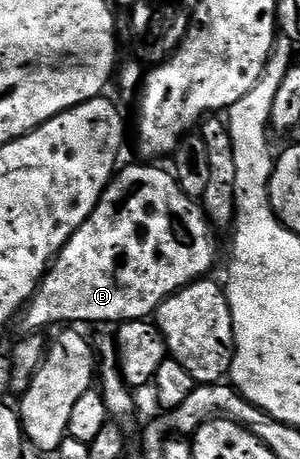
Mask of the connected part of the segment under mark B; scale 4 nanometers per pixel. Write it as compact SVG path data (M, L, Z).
M138 163L142 165L130 165L126 170L123 168L121 172L115 176L108 186L102 192L102 200L98 202L98 206L92 211L92 215L82 226L72 235L72 239L68 239L66 246L60 250L58 256L54 258L53 265L46 270L46 276L38 285L38 290L34 292L34 296L26 302L20 313L20 322L22 321L22 333L26 335L38 335L49 325L61 326L63 323L78 323L74 321L114 321L113 323L121 323L123 321L145 321L151 315L157 314L158 305L164 303L164 299L168 299L176 291L180 291L186 285L192 284L193 281L201 281L207 276L206 273L214 265L214 260L218 257L218 245L214 242L215 226L211 225L210 218L206 215L206 210L195 198L187 195L180 187L177 177L169 168L157 169L159 166L154 163Z

